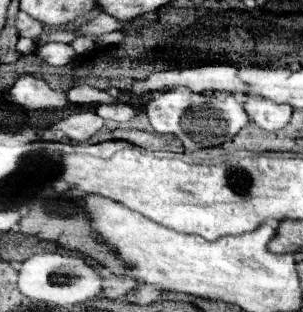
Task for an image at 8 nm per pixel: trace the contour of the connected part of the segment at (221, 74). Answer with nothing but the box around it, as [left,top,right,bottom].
[132,65,246,95]

